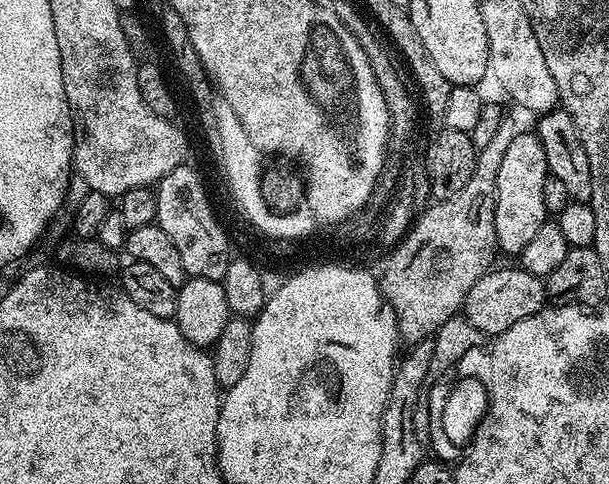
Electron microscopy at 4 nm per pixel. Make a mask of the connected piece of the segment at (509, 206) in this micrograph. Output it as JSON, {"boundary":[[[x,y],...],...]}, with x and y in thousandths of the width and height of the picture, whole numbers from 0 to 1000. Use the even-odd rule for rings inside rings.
{"boundary":[[[849,275],[823,324],[813,376],[813,498],[821,521],[851,529],[875,494],[875,481],[900,459],[895,432],[895,374],[901,368],[895,312],[878,275]]]}

